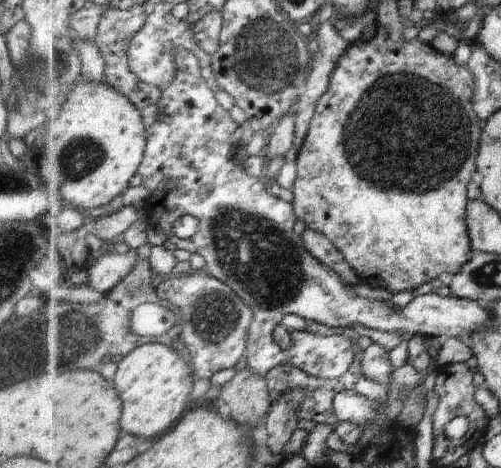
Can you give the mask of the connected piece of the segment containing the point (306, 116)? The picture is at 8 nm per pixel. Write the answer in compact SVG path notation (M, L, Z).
M329 19L320 25L315 24L314 27L315 32L313 36L317 39L319 48L314 55L314 65L312 65L310 80L306 83L305 93L302 95L302 97L300 97L300 99L298 99L298 108L297 112L295 113L296 140L293 144L296 151L300 151L300 149L302 149L302 145L304 145L304 141L306 141L306 137L308 137L311 122L316 114L318 103L322 100L322 97L326 95L326 91L330 89L332 75L336 70L336 67L338 67L340 59L346 55L348 47L350 47L353 42L346 41L346 39L342 39L342 37L338 35L333 19Z

